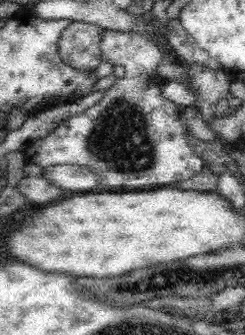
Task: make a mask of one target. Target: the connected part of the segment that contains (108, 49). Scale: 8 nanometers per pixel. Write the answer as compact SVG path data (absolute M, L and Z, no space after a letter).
M103 29L100 32L101 63L110 63L112 67L123 66L124 76L115 78L104 90L104 94L92 107L62 119L45 137L30 140L22 149L26 163L37 164L42 168L60 165L89 166L93 173L100 176L102 186L124 188L124 192L152 190L168 184L176 184L191 179L203 169L203 158L196 156L188 144L190 131L180 120L179 105L162 96L164 79L158 74L158 66L167 59L146 32L113 31Z

